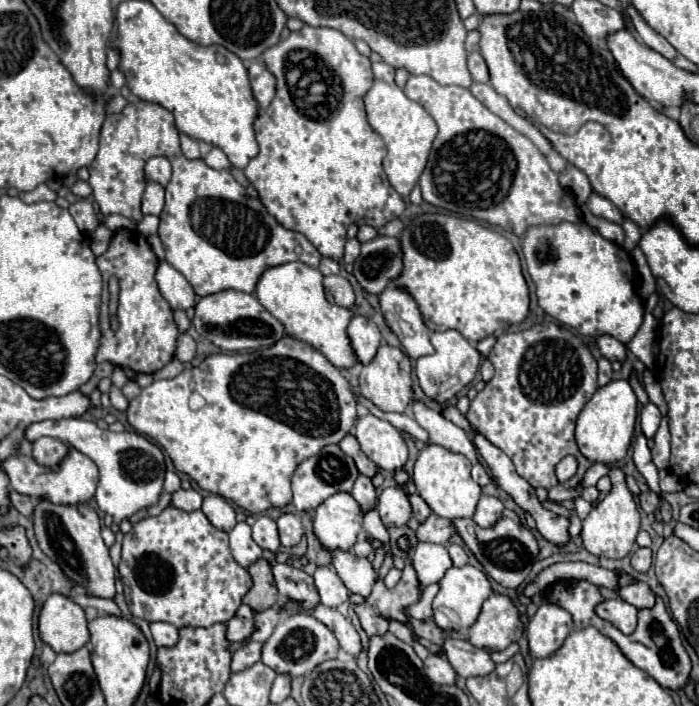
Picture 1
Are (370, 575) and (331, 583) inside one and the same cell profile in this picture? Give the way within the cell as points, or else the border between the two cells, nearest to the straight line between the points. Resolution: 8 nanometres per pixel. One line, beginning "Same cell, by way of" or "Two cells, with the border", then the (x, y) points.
Two cells, with the border (331, 566), (333, 566), (333, 568), (336, 570), (336, 573), (338, 573), (340, 579), (342, 579), (344, 585), (346, 585), (351, 594)

